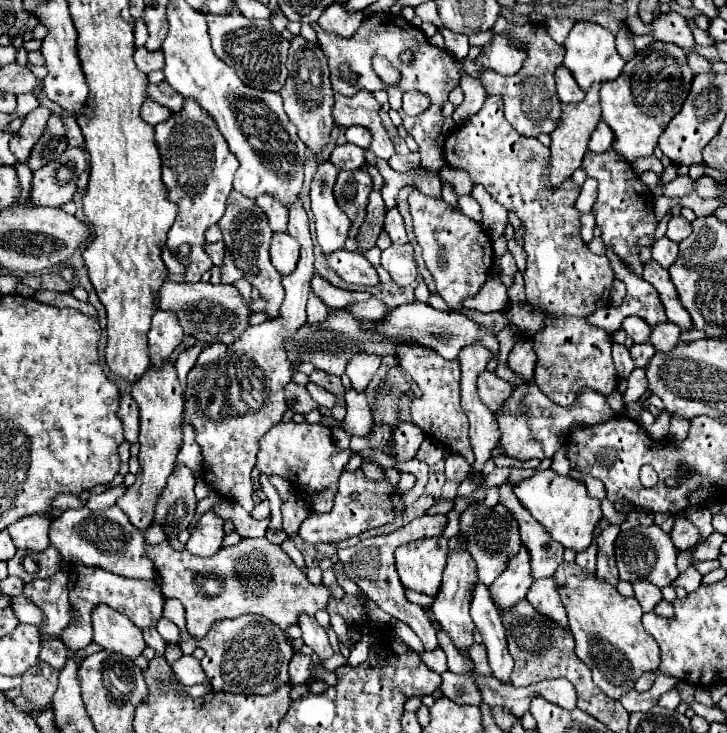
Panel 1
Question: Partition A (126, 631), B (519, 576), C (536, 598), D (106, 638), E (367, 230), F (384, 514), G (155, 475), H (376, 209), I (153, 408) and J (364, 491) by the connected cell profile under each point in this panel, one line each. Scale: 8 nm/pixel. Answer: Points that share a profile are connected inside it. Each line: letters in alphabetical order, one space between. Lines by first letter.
A D
B
C
E H
F J
G I

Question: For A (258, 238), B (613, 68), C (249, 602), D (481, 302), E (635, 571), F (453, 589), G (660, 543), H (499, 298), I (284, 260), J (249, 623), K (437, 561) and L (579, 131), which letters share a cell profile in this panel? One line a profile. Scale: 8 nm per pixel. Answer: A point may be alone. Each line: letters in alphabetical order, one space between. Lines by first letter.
A
B
C
D H
E G
F
I
J
K
L

